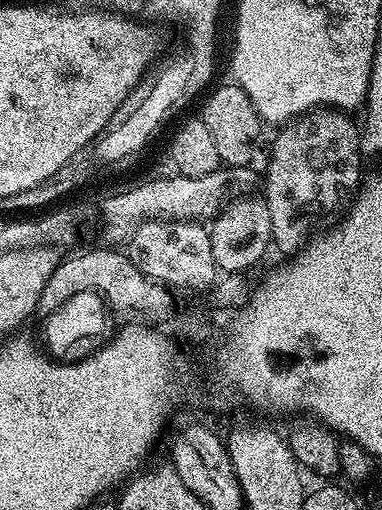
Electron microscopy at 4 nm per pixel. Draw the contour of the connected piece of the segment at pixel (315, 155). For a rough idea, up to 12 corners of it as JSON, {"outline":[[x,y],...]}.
{"outline":[[312,110],[271,142],[271,241],[298,254],[360,181],[350,113]]}

